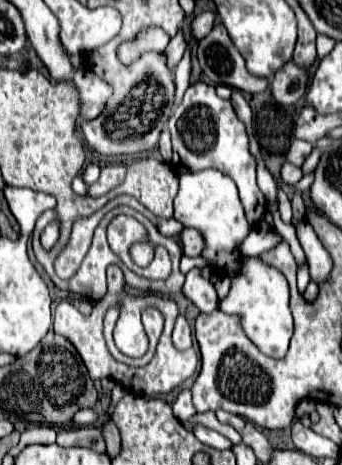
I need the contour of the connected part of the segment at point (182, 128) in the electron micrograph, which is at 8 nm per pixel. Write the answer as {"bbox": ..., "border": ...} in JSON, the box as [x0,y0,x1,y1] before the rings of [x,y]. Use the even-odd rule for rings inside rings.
{"bbox":[169,81,267,227],"border":[[[197,81],[185,91],[181,105],[175,109],[173,117],[169,119],[169,131],[171,131],[171,141],[173,141],[171,165],[177,171],[187,169],[195,173],[203,169],[217,169],[229,175],[239,189],[239,197],[241,197],[247,221],[251,227],[255,227],[267,211],[267,199],[255,181],[257,163],[253,155],[249,153],[249,137],[247,137],[245,125],[235,115],[231,101],[221,99],[215,93],[213,85]]]}

